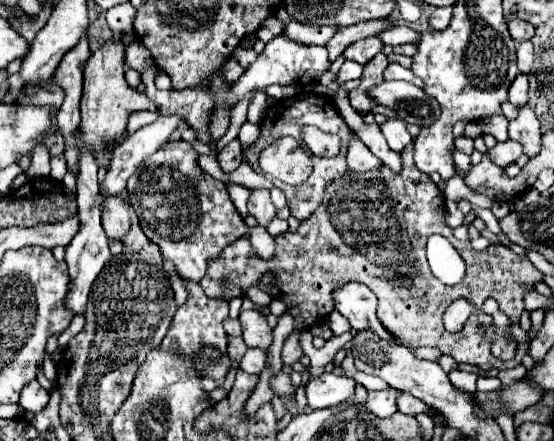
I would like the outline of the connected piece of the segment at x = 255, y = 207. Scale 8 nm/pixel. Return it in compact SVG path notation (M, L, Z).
M253 191L249 197L249 215L255 217L257 225L265 227L271 223L275 217L275 207L269 199L269 191Z

